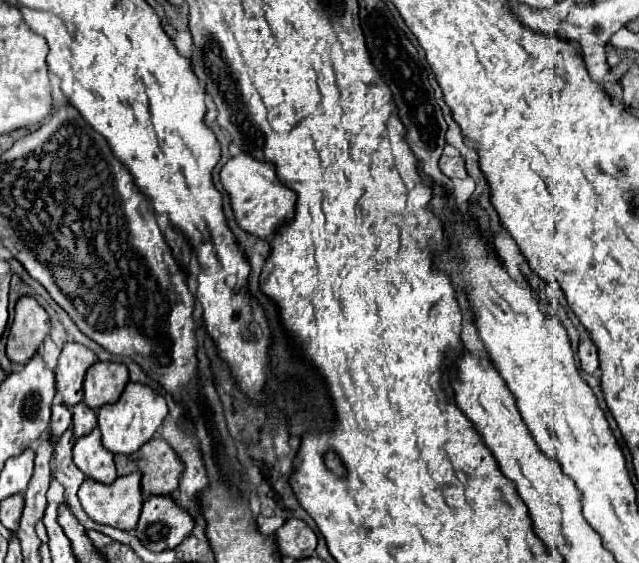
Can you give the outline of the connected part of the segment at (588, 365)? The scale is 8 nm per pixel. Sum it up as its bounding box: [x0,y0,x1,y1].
[577,338,599,374]

